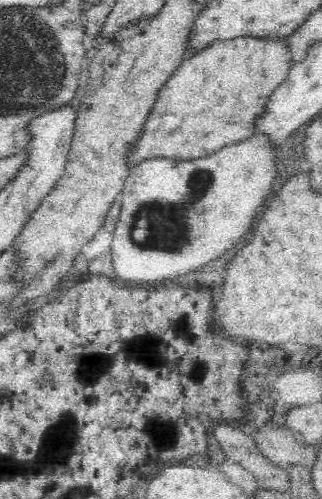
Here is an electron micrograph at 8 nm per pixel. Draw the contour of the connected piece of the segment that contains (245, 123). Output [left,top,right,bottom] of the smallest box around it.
[126,36,291,164]

